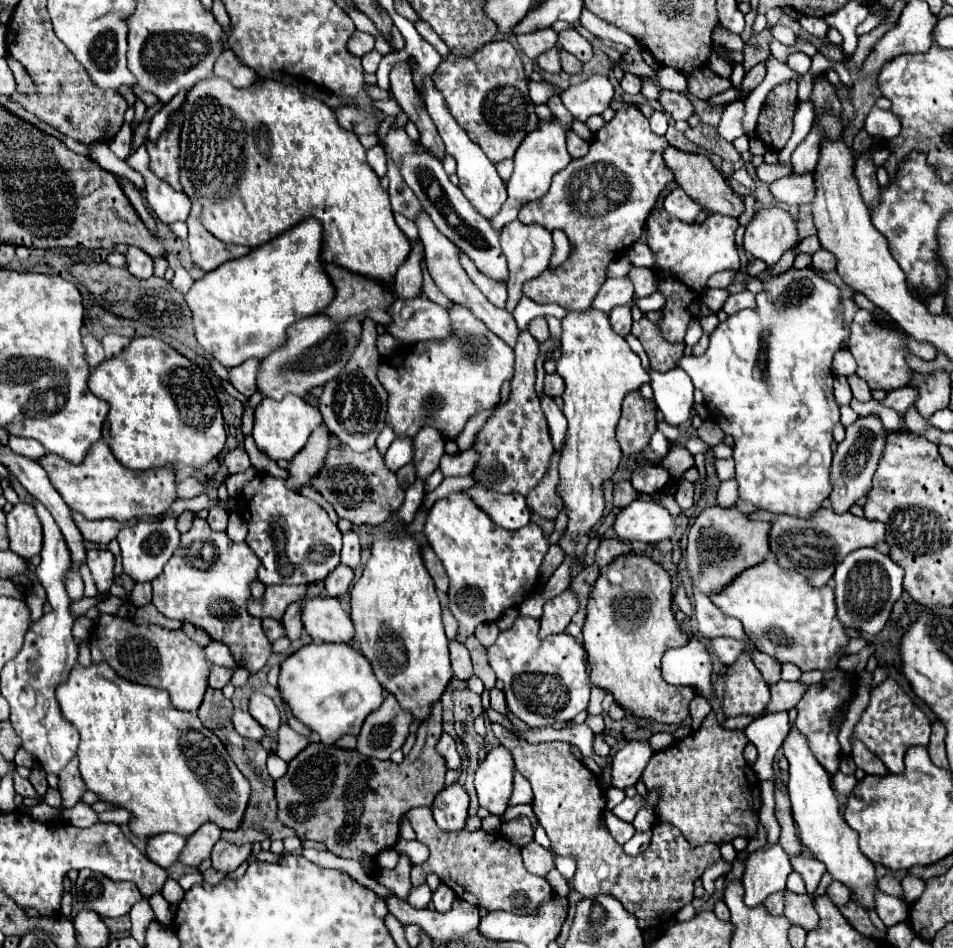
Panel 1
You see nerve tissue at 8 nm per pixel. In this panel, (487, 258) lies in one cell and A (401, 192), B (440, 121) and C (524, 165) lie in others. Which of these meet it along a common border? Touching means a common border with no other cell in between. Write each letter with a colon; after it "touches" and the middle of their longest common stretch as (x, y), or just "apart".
A: touches (409, 187)
B: touches (472, 204)
C: touches (492, 226)

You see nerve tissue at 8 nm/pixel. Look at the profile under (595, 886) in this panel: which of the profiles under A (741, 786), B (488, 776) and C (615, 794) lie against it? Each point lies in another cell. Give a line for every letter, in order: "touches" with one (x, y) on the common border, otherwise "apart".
A: touches (684, 836)
B: touches (510, 751)
C: touches (606, 800)

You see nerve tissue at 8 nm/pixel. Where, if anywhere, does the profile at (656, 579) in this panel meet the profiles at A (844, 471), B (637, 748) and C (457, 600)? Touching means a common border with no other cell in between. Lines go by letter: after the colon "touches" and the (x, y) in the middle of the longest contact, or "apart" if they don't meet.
A: apart
B: apart
C: apart

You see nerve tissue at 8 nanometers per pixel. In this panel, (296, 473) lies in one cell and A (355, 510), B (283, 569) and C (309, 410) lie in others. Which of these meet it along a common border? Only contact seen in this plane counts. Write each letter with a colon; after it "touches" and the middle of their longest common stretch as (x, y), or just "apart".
A: touches (323, 461)
B: touches (289, 488)
C: touches (307, 441)

